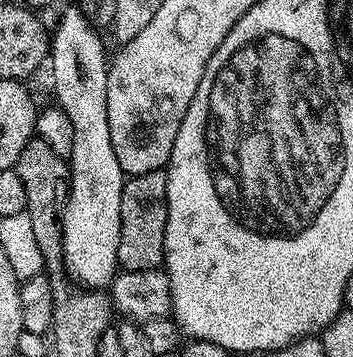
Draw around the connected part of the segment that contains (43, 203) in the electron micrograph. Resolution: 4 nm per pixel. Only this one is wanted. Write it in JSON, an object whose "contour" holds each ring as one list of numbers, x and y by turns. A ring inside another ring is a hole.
{"contour":[[32,138,21,150,21,158,17,165,21,174,21,183,25,185,25,198,27,199,27,214,32,219,33,235,37,246,44,256,43,267,46,275,51,278,63,276,63,212,67,208,69,195,69,181,71,170,68,161,62,156,53,154,45,141]]}

